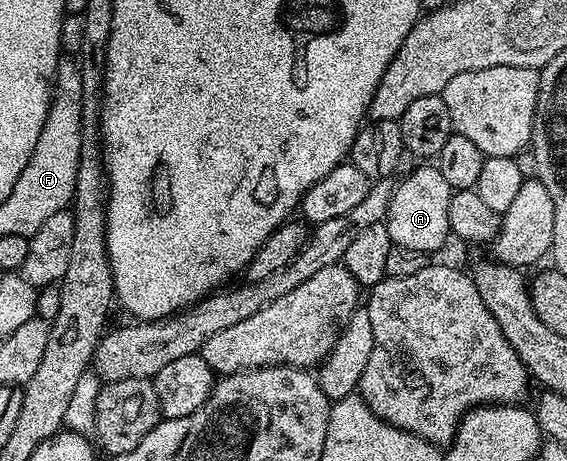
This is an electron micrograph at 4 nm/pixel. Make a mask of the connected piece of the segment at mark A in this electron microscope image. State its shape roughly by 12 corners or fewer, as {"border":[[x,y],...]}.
{"border":[[439,167],[396,183],[393,243],[435,253],[450,239],[454,192]]}

